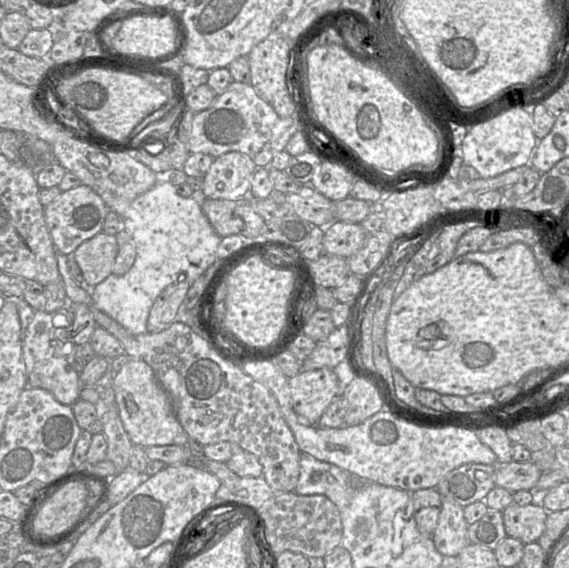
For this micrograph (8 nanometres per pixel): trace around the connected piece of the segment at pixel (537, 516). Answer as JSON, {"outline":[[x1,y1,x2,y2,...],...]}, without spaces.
{"outline":[[537,500,525,506,512,503,502,514,507,536,527,544,536,542,544,532,548,511]]}

